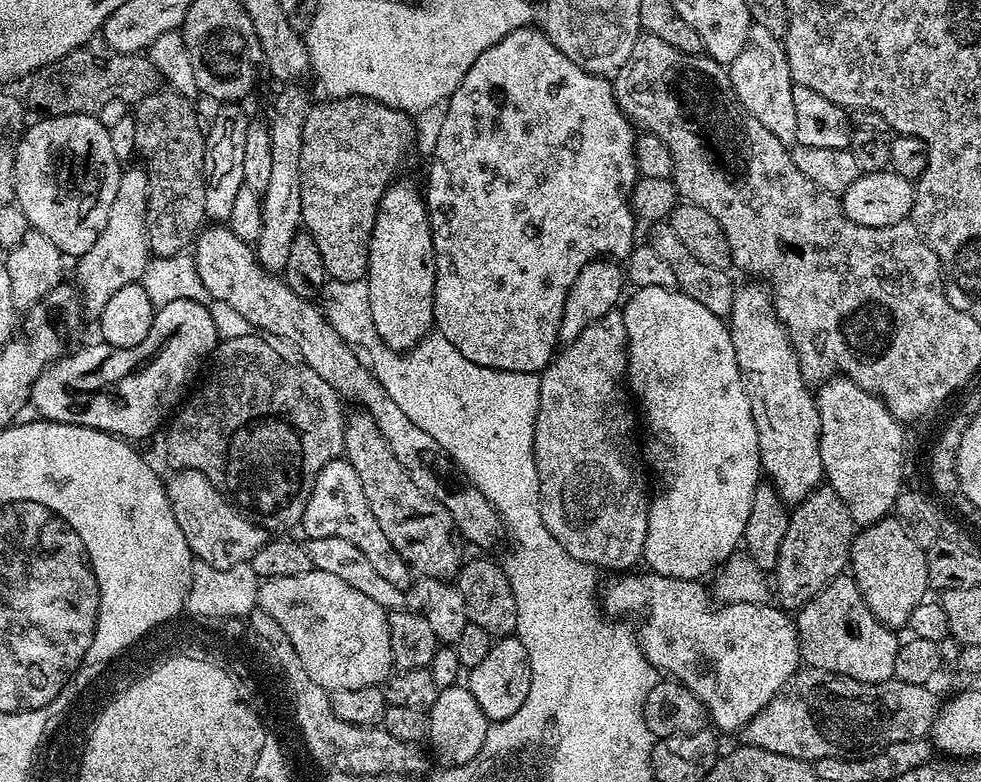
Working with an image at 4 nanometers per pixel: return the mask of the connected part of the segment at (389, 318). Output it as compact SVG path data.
M403 178L397 179L389 186L385 192L380 209L376 215L376 222L374 230L372 231L372 238L370 246L368 247L368 270L366 273L366 283L368 286L368 297L370 298L370 318L374 318L374 328L378 330L378 334L382 338L382 342L388 348L393 348L395 352L406 352L410 348L415 348L416 343L423 336L427 336L429 332L433 331L434 321L432 318L432 311L434 310L434 282L436 281L436 251L434 250L434 238L432 237L432 223L428 217L428 206L426 203L426 196L423 191L420 192L408 180Z

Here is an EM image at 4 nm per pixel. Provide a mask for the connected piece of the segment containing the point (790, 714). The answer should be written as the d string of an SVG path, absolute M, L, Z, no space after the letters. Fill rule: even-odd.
M804 666L785 684L784 691L776 695L742 729L743 743L750 748L770 750L774 754L786 754L790 758L809 762L827 756L872 756L894 742L923 740L931 733L938 711L938 699L930 689L922 684L911 684L895 678L877 684L863 684L857 680L846 680L826 670Z

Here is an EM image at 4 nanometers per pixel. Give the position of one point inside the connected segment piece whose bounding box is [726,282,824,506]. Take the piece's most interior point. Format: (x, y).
(785, 415)

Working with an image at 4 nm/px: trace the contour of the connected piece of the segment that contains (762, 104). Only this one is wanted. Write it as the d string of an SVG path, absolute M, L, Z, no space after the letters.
M753 24L742 54L738 54L738 58L727 65L727 70L734 94L745 110L758 118L758 122L762 122L762 126L766 126L766 130L778 138L778 142L795 145L798 125L794 115L794 85L783 43L777 36L770 34L766 26Z

